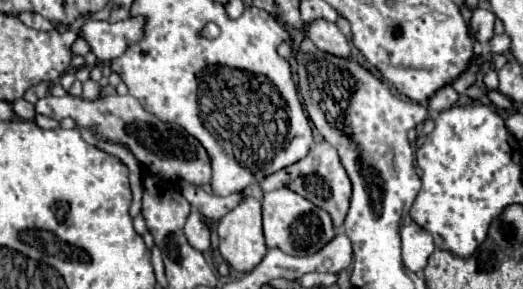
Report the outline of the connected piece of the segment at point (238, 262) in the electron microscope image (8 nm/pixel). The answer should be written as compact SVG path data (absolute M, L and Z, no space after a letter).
M244 195L242 201L218 221L218 235L220 235L218 251L228 261L228 265L240 273L252 271L268 251L268 247L264 243L264 235L262 235L260 201L250 195Z

